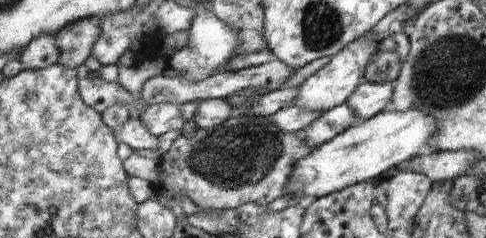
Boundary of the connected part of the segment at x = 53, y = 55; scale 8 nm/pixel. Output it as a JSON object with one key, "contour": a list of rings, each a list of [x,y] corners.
{"contour":[[[42,34],[21,52],[19,60],[24,66],[22,70],[40,70],[60,61],[60,56],[61,48],[55,36]]]}

